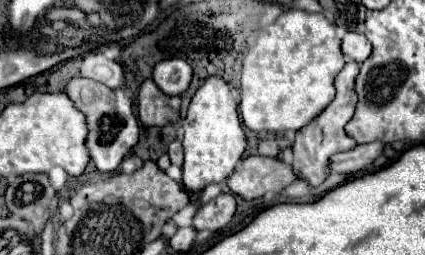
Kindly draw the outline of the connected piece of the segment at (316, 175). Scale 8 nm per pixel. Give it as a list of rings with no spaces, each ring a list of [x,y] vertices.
[[[348,60],[346,66],[336,74],[334,86],[336,86],[336,98],[322,110],[322,114],[318,114],[310,124],[306,124],[304,128],[300,128],[296,132],[296,146],[294,146],[294,160],[292,166],[296,168],[296,172],[300,174],[300,178],[306,178],[310,182],[310,186],[320,186],[328,176],[328,158],[336,152],[344,152],[350,150],[352,146],[356,146],[356,142],[344,132],[344,124],[352,118],[354,108],[356,108],[356,92],[354,92],[354,78],[358,76],[358,68],[360,64],[354,60]]]

